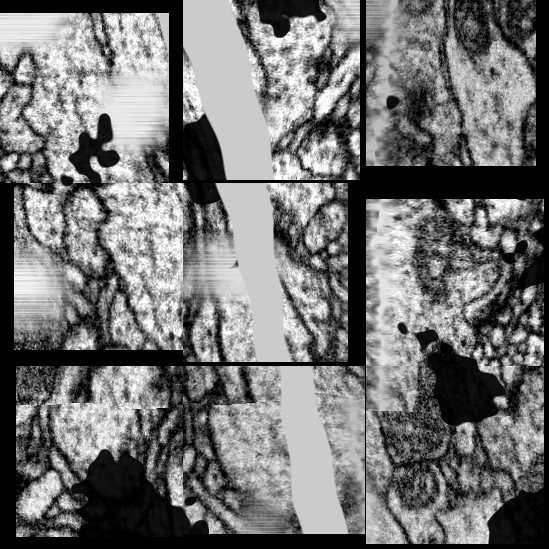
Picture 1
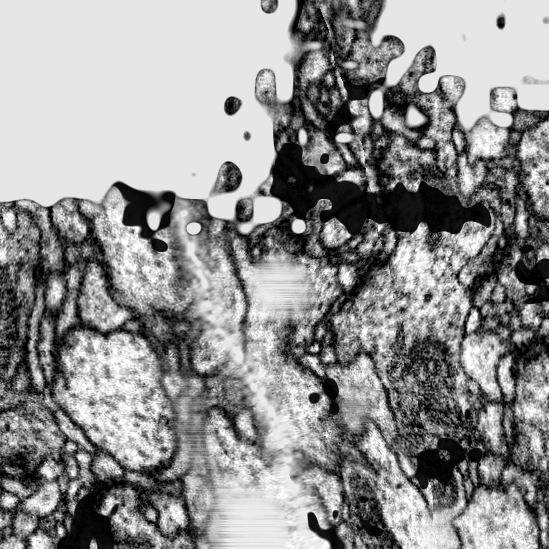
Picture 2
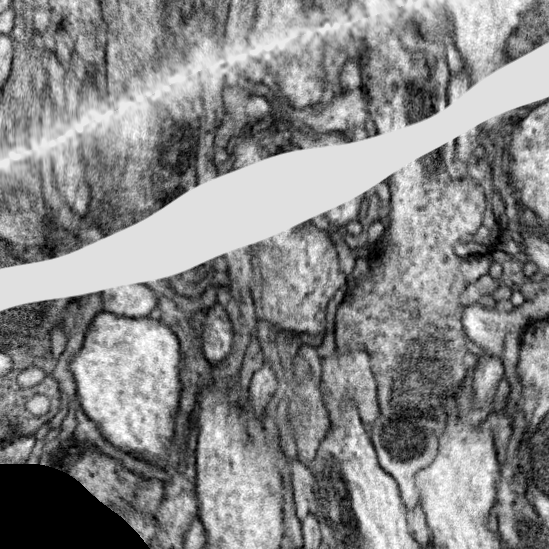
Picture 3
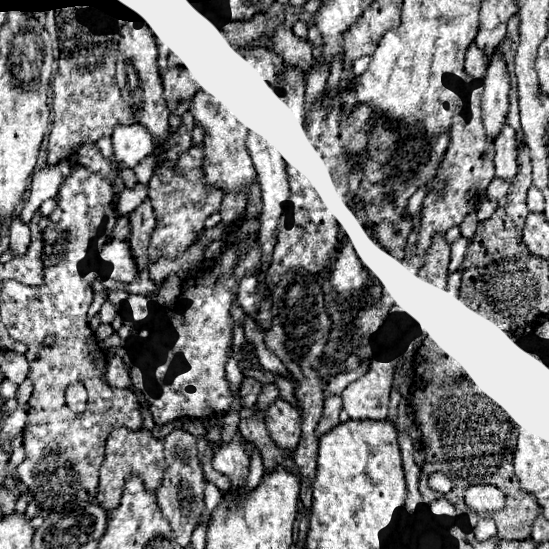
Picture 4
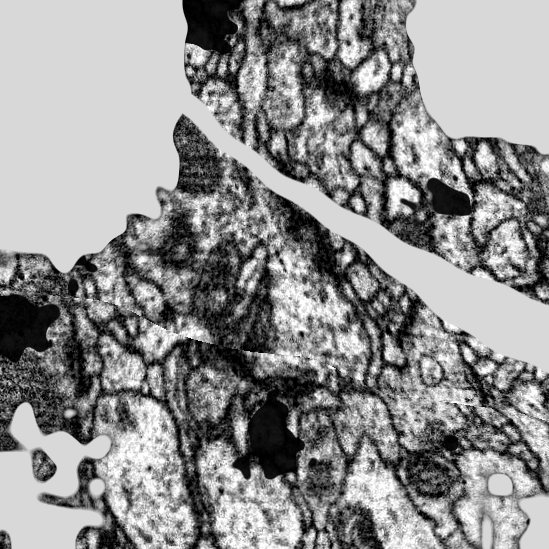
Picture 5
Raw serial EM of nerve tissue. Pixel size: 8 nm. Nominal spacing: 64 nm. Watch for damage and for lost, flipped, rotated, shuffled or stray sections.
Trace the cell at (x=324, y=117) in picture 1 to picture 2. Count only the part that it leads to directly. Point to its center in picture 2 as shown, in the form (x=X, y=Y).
(x=316, y=63)

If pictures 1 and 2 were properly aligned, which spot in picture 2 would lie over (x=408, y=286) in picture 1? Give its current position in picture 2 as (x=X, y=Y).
(x=411, y=258)

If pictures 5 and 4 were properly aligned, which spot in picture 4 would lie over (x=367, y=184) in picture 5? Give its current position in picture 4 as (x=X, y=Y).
(x=139, y=245)

